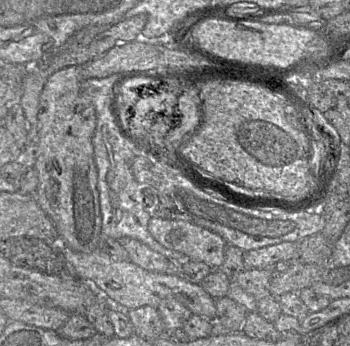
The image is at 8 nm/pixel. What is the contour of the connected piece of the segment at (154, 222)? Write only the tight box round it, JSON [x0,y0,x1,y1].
[148,217,227,269]

